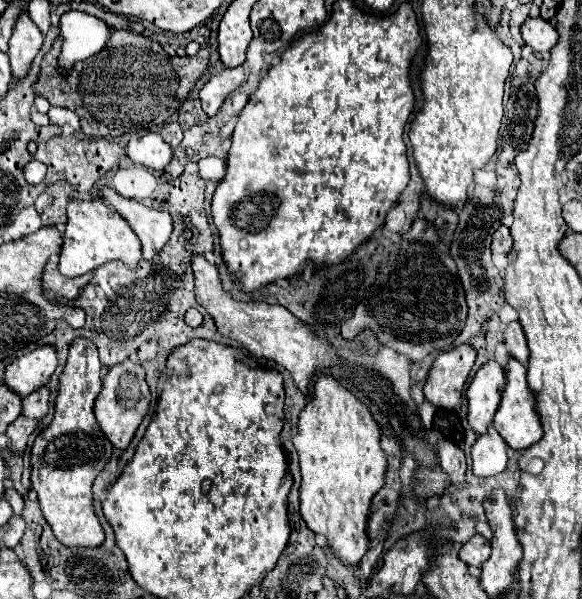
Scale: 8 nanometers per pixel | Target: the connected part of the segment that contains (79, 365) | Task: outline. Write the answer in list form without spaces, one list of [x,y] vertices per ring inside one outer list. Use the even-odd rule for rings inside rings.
[[[77,338],[69,344],[69,358],[59,376],[59,394],[55,398],[55,416],[51,424],[37,436],[33,450],[31,450],[31,486],[39,496],[39,504],[43,510],[45,520],[49,522],[55,538],[65,546],[99,546],[105,536],[103,528],[93,510],[93,480],[103,470],[111,456],[111,442],[101,432],[95,416],[93,416],[93,402],[101,392],[101,362],[97,354],[97,346],[87,338]]]

